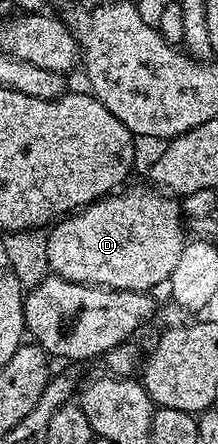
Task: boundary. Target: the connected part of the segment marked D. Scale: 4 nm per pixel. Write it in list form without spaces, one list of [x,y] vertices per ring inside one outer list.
[[[154,186],[130,187],[61,217],[49,229],[47,266],[53,275],[133,292],[150,292],[157,284],[169,281],[180,250],[188,243],[188,236],[182,233],[181,203]]]

